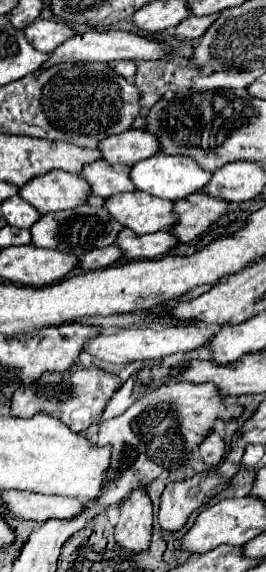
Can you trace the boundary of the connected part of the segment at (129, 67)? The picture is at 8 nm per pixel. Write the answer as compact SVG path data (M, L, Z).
M116 61L116 63L110 63L110 65L112 65L112 69L114 69L118 75L122 75L124 79L132 79L134 73L136 73L134 61Z

